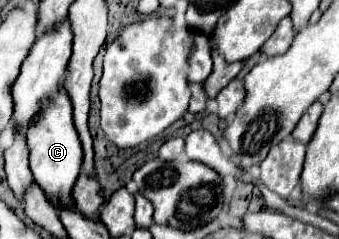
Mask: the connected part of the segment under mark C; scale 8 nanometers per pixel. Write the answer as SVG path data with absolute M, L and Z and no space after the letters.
M60 87L56 91L56 95L52 95L52 97L48 97L48 101L44 101L40 113L36 113L36 119L32 119L30 125L26 127L26 139L28 139L28 147L30 147L30 165L32 165L36 183L40 183L40 187L44 191L48 191L48 199L54 205L56 205L58 195L64 197L64 201L72 201L70 189L80 173L82 145L80 145L78 133L74 129L72 101L64 87Z

